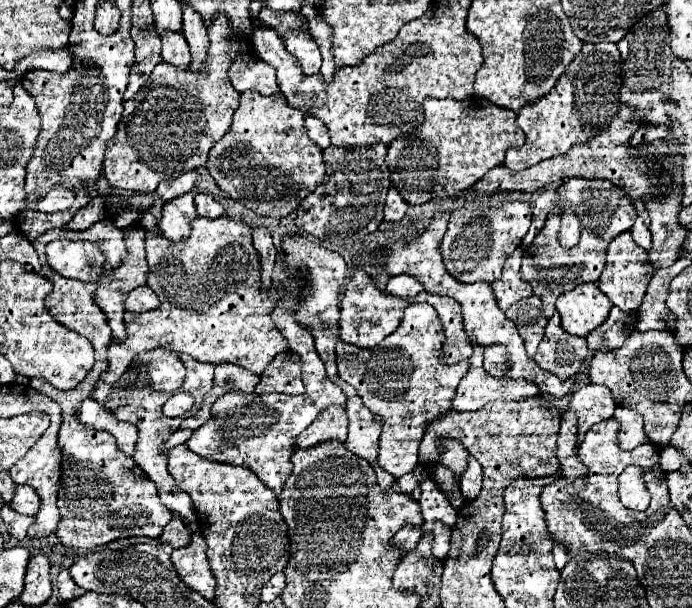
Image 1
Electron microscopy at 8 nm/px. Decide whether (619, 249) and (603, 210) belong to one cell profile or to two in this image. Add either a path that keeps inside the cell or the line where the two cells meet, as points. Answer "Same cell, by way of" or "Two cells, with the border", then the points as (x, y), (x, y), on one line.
Two cells, with the border (596, 282), (598, 282), (605, 268), (606, 254), (611, 241), (617, 235), (630, 231)

